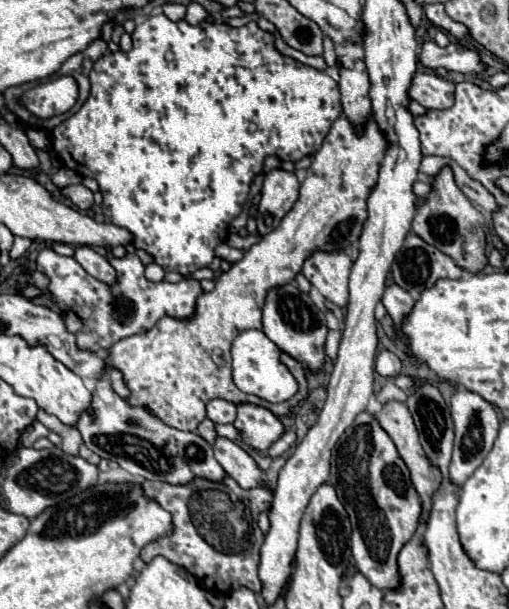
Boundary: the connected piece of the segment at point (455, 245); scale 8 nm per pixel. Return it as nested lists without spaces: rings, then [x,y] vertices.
[[[442,167],[442,171],[432,181],[430,193],[416,207],[416,215],[412,221],[414,233],[420,239],[424,239],[426,243],[430,243],[432,247],[436,247],[438,251],[452,257],[462,269],[476,273],[476,271],[484,269],[484,265],[488,263],[488,259],[484,255],[486,239],[484,239],[482,227],[484,227],[484,215],[458,189],[458,185],[454,183],[454,173],[450,171],[450,167]]]

